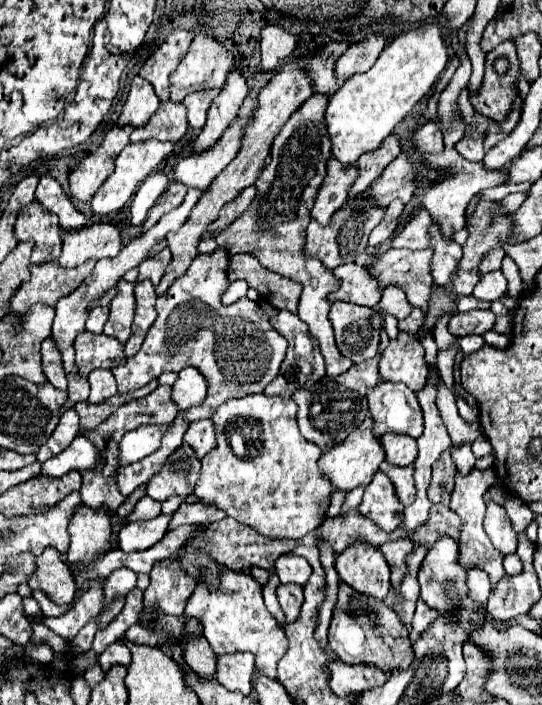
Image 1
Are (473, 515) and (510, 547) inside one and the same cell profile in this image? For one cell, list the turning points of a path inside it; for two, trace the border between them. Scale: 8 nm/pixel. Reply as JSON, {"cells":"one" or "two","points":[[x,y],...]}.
{"cells":"two","points":[[487,503],[483,527],[494,548],[504,555]]}

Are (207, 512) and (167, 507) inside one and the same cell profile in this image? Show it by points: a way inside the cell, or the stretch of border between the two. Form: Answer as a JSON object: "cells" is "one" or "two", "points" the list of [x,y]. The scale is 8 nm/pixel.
{"cells":"two","points":[[173,515],[173,513],[182,504],[190,505],[199,501]]}

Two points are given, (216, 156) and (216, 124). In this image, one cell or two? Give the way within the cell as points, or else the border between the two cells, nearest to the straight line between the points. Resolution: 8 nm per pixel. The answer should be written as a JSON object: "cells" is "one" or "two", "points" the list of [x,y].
{"cells":"two","points":[[192,152],[207,151],[208,148],[211,148],[219,141],[220,136],[223,136],[223,133],[231,126],[231,123],[239,117]]}

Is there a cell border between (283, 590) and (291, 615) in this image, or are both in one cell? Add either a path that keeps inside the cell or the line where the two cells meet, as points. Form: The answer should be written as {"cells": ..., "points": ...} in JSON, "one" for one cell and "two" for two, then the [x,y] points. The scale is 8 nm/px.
{"cells":"one","points":[[284,603]]}

